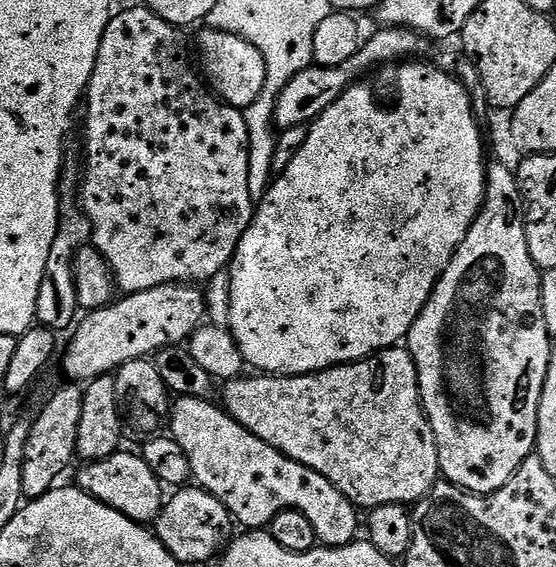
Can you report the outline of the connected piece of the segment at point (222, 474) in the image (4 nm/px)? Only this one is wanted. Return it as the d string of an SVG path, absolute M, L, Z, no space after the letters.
M182 396L172 401L172 412L167 432L183 446L183 454L187 454L187 462L191 462L196 487L219 498L234 521L240 527L242 524L242 529L268 529L279 513L295 510L311 522L318 545L342 548L358 539L357 505L331 486L323 474L287 458L275 450L275 446L267 446L267 442L255 438L255 434L239 426L220 403Z

